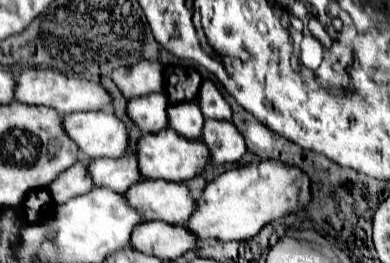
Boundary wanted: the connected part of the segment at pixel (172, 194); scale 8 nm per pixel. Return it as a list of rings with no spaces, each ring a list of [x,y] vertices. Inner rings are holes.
[[[144,180],[132,184],[124,192],[126,202],[144,220],[162,220],[168,224],[182,224],[192,214],[192,196],[186,184],[166,180]]]

